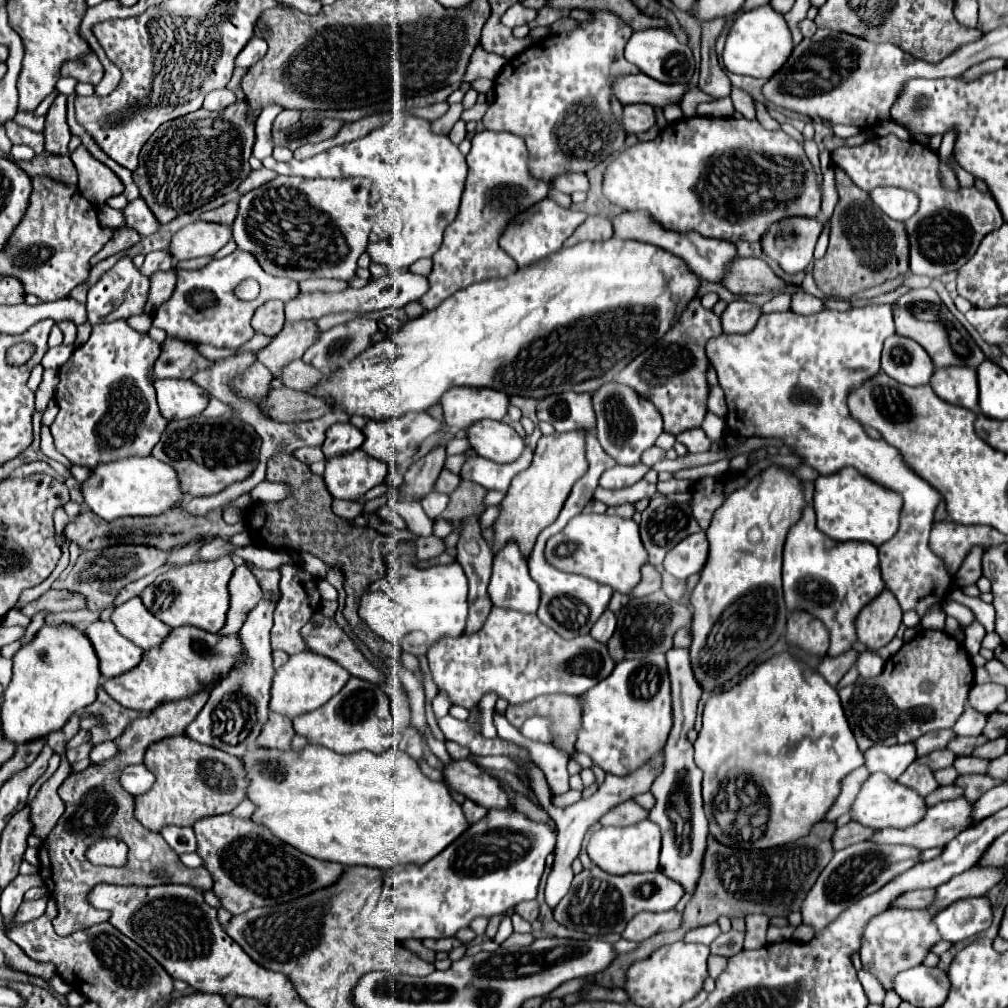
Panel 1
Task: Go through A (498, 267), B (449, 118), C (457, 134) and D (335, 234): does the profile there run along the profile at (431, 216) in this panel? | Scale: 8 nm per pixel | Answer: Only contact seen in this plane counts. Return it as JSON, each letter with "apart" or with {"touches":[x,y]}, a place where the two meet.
{"A":{"touches":[456,213]},"B":{"touches":[436,132]},"C":{"touches":[451,140]},"D":{"touches":[339,178]}}

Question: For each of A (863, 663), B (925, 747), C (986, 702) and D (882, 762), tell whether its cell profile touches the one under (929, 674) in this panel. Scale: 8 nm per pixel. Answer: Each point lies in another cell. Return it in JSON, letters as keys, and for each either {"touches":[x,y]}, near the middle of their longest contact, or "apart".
{"A":{"touches":[873,676]},"B":{"touches":[932,731]},"C":{"touches":[967,694]},"D":{"touches":[887,745]}}

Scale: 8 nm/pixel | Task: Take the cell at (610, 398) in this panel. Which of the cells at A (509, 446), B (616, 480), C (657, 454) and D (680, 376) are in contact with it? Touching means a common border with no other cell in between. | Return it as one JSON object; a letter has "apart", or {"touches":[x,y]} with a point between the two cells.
{"A":"apart","B":{"touches":[628,464]},"C":{"touches":[644,451]},"D":{"touches":[644,398]}}

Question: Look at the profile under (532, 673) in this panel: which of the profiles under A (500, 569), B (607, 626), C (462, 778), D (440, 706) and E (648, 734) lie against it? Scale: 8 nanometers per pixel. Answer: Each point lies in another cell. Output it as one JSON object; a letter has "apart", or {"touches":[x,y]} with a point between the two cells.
{"A":{"touches":[514,610]},"B":{"touches":[596,640]},"C":"apart","D":{"touches":[446,696]},"E":{"touches":[598,682]}}

